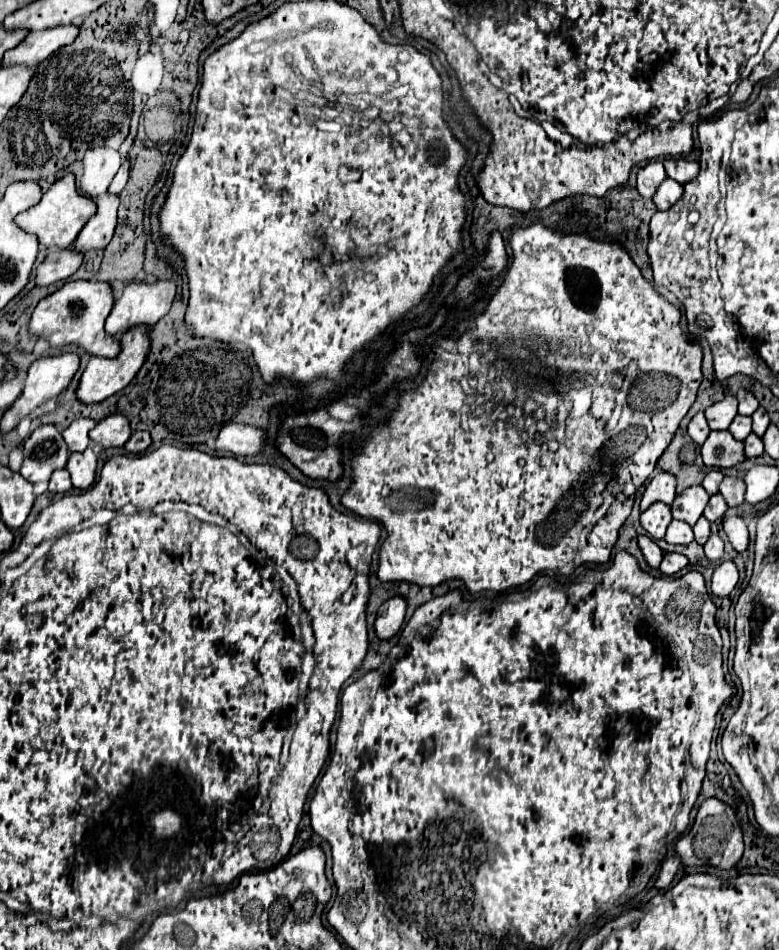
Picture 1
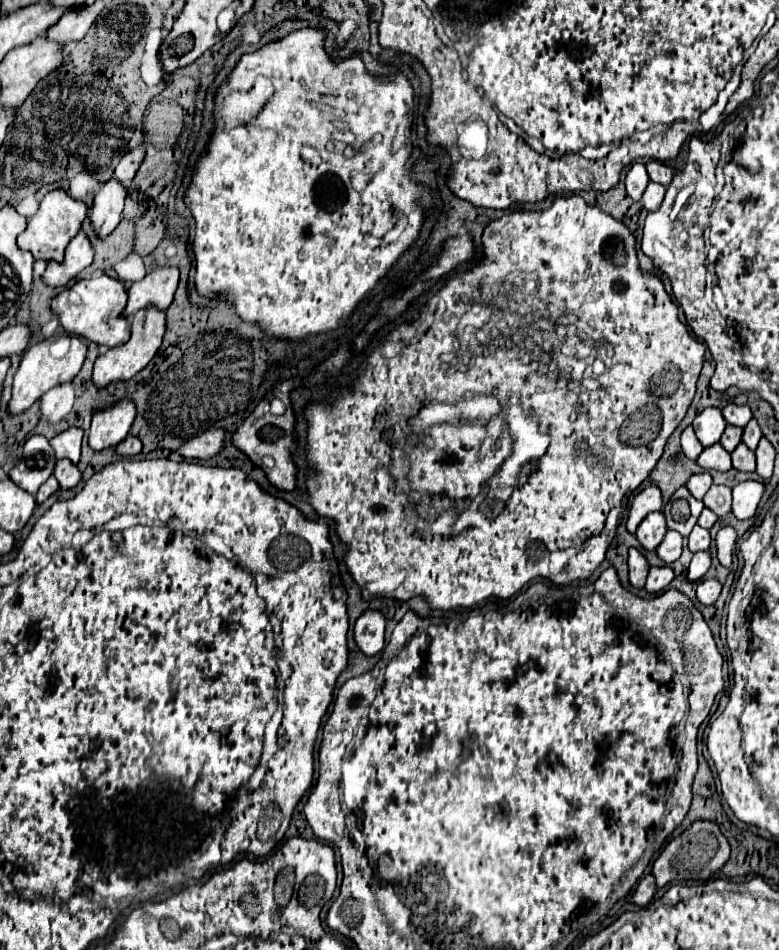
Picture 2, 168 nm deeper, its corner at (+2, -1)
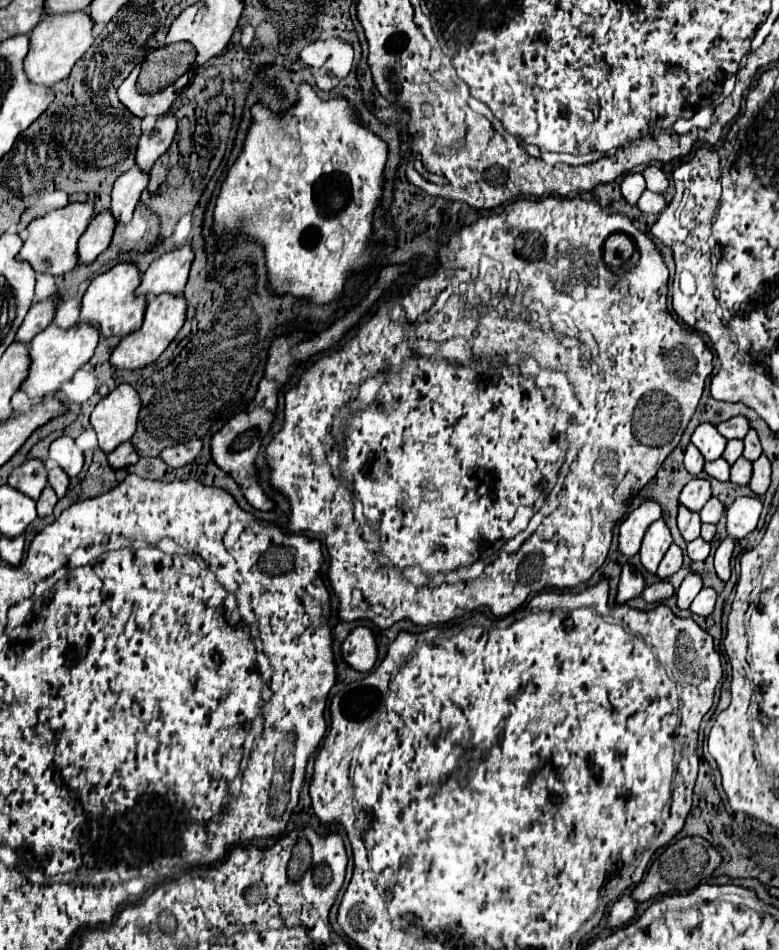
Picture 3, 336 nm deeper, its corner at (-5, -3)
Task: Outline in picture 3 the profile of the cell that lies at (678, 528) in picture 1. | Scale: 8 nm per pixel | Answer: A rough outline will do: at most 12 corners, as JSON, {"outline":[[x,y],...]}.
{"outline":[[672,544],[656,574],[670,578],[682,568],[682,550]]}

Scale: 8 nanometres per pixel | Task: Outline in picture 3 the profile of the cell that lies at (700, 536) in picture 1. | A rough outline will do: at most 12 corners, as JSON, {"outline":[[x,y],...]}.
{"outline":[[702,538],[688,542],[690,560],[702,562],[710,554],[710,544]]}

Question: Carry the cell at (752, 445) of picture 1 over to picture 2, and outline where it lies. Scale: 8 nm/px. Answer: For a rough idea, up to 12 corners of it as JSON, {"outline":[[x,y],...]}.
{"outline":[[743,442],[731,452],[733,468],[755,470],[755,452]]}

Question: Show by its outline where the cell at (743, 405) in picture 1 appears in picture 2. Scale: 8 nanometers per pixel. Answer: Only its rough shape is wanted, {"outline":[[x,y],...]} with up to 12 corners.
{"outline":[[727,404],[727,424],[745,426],[753,418],[749,406]]}

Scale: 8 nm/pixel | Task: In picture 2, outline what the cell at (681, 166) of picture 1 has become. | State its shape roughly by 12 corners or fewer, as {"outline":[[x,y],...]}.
{"outline":[[649,162],[647,172],[653,182],[667,186],[675,174],[671,166]]}

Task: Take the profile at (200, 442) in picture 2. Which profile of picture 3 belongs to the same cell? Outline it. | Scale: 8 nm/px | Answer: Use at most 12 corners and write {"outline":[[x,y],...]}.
{"outline":[[200,440],[164,448],[160,458],[182,468],[200,454]]}

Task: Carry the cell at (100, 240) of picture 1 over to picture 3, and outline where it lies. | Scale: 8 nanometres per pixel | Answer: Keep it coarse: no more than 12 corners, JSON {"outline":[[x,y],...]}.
{"outline":[[130,168],[112,186],[112,214],[128,224],[148,186],[148,174]]}

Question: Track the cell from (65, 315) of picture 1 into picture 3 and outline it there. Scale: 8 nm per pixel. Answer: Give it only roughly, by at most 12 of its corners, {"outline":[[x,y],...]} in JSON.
{"outline":[[120,262],[98,274],[80,322],[102,336],[140,328],[146,298],[140,270]]}

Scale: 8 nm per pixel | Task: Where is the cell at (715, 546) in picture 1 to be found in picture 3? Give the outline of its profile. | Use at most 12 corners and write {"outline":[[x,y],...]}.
{"outline":[[690,572],[676,592],[676,606],[688,610],[702,590],[700,574]]}

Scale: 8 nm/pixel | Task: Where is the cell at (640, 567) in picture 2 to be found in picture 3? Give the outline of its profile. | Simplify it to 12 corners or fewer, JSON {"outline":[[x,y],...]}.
{"outline":[[624,564],[614,602],[640,596],[644,576]]}

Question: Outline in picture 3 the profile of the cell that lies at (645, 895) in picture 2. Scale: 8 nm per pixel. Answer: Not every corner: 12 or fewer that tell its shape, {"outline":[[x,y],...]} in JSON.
{"outline":[[624,894],[608,912],[606,926],[618,928],[632,920],[636,902]]}

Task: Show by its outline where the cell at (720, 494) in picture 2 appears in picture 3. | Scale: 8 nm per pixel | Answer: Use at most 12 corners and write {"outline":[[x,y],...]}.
{"outline":[[710,498],[700,510],[702,524],[716,524],[724,516],[724,506]]}

